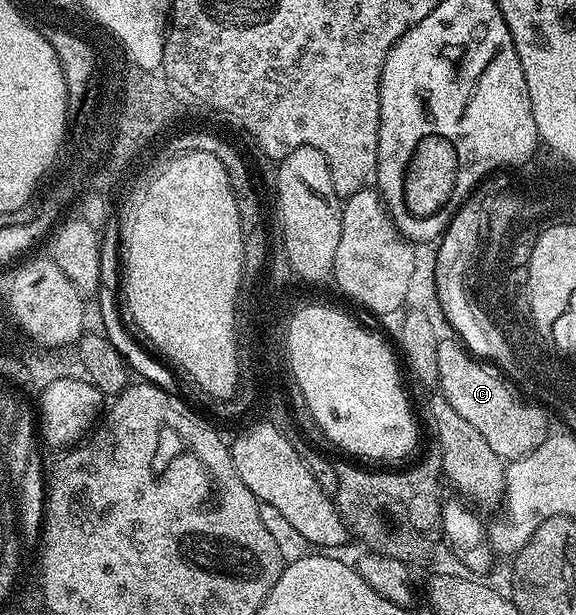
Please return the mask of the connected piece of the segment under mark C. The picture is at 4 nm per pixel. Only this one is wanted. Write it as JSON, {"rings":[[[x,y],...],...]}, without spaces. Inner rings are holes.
{"rings":[[[459,340],[438,341],[437,365],[439,392],[444,394],[450,407],[454,407],[454,411],[458,411],[458,415],[462,415],[462,419],[466,419],[466,423],[470,423],[470,427],[474,427],[474,431],[479,431],[482,439],[490,443],[490,451],[505,462],[511,463],[530,455],[530,451],[550,436],[549,414],[539,404],[521,396],[512,381],[491,361],[473,355]]]}

